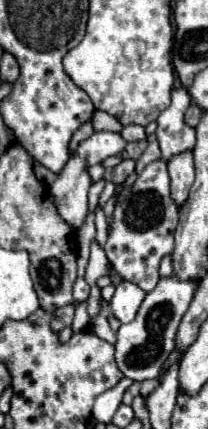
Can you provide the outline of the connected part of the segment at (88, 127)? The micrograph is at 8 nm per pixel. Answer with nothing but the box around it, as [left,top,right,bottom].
[70,123,94,155]

